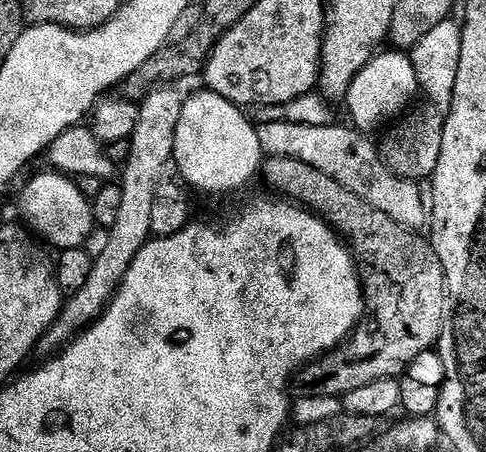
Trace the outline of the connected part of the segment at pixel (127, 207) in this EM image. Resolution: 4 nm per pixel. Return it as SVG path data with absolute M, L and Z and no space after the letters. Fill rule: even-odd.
M157 87L149 89L143 101L138 105L138 123L131 135L131 152L127 162L122 166L118 177L118 184L122 191L122 207L116 216L115 225L111 226L108 242L104 250L94 257L94 264L90 271L90 279L86 279L86 287L79 289L71 298L72 317L80 321L83 317L95 319L104 312L111 296L116 291L128 270L134 255L152 237L150 227L150 207L154 207L154 191L165 176L164 164L173 160L174 135L180 112L185 98L180 97L176 87ZM124 173L124 174L123 174ZM164 173L164 174L163 174Z

